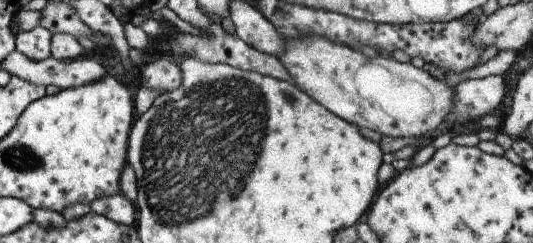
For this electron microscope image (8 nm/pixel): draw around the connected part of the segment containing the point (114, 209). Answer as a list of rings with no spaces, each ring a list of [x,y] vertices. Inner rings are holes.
[[[121,194],[95,199],[90,202],[89,206],[91,212],[104,216],[115,224],[126,227],[135,226],[136,208],[134,203]]]

